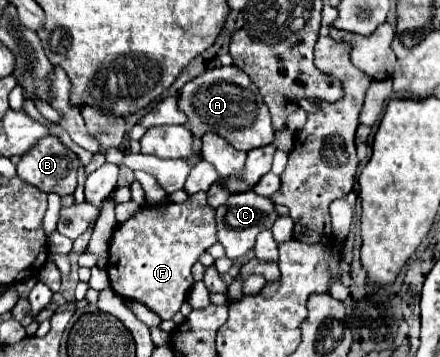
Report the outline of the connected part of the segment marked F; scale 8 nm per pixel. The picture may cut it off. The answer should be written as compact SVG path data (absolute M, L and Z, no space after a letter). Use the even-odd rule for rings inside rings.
M194 193L180 205L166 203L162 209L140 207L132 219L114 229L106 265L110 285L120 297L146 305L160 319L172 319L194 283L192 265L214 243L214 209L208 205L206 193Z

